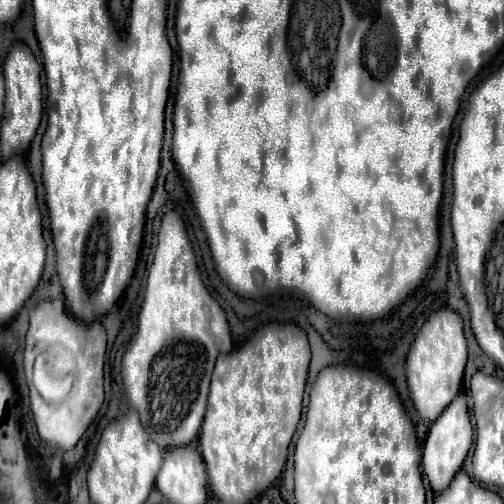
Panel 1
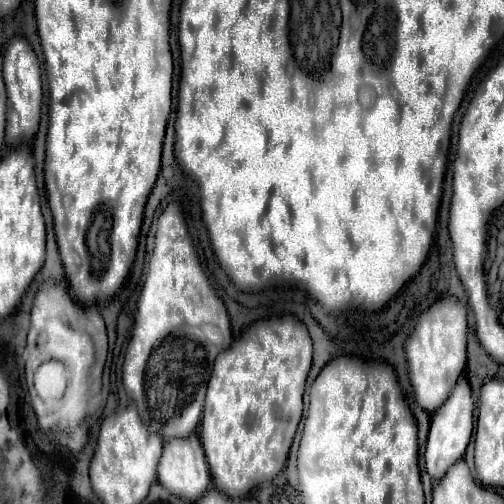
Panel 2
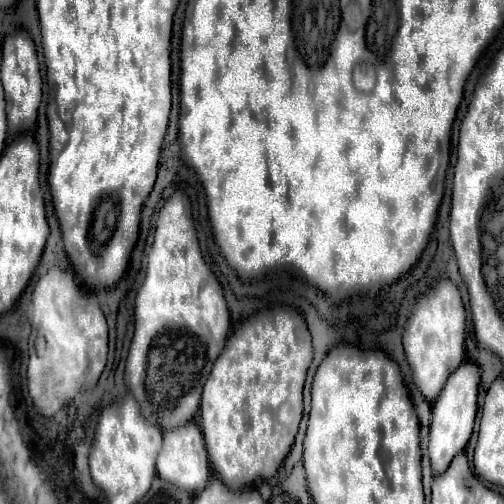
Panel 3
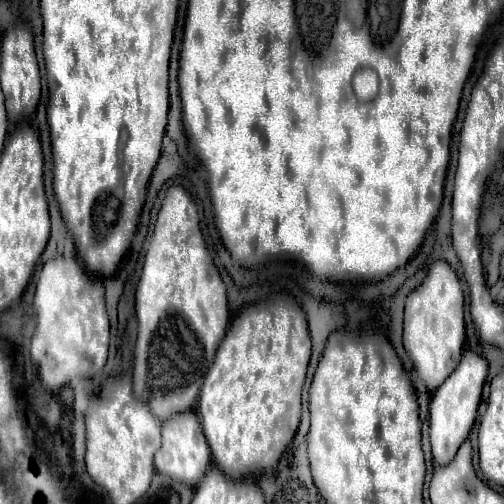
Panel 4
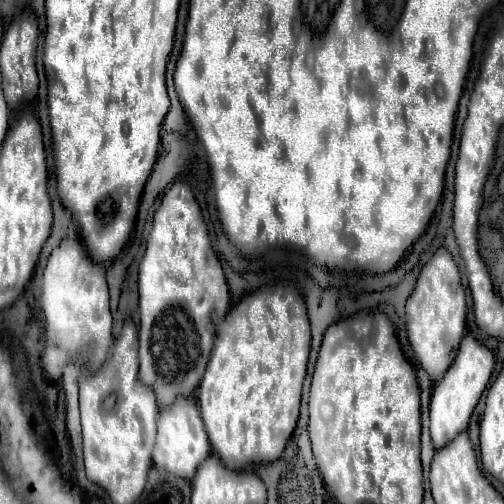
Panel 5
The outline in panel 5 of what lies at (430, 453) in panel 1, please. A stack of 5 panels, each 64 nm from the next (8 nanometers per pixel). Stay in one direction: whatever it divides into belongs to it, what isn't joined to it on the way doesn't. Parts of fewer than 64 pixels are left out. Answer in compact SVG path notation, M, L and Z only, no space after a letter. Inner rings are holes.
M468 332L460 342L460 352L456 352L456 360L452 362L452 368L448 368L440 384L434 384L434 394L430 404L430 434L432 434L434 448L446 446L458 432L468 428L470 416L482 392L486 390L486 384L490 382L494 364L496 364L496 358L492 350L486 344L482 344L474 334Z

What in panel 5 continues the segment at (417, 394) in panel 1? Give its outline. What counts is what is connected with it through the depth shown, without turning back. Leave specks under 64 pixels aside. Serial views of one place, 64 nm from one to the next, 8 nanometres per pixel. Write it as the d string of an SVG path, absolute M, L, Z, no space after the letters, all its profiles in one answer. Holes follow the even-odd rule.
M444 246L436 250L436 254L422 266L418 274L414 292L406 302L406 330L410 346L422 368L426 368L434 382L440 380L452 364L458 344L466 332L466 300L460 272L450 250Z

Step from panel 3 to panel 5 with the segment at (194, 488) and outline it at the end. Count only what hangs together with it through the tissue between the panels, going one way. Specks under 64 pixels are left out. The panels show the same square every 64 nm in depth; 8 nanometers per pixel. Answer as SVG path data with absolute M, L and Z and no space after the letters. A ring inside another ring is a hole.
M188 396L188 400L176 400L176 404L172 404L172 408L160 408L156 448L152 454L152 462L156 466L166 468L174 476L190 480L196 474L196 468L206 460L206 456L210 452L212 452L212 448L208 444L208 434L204 432L200 408L192 396Z

